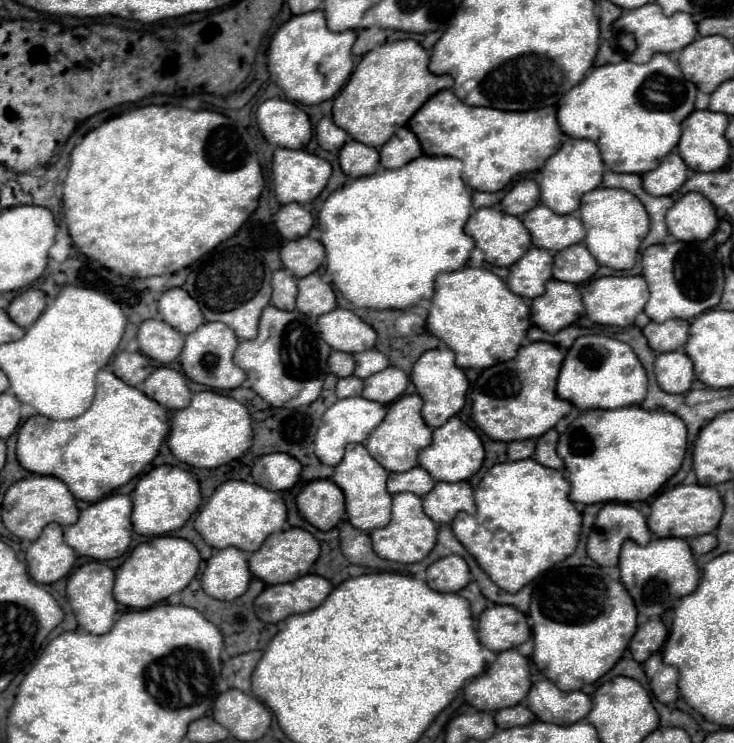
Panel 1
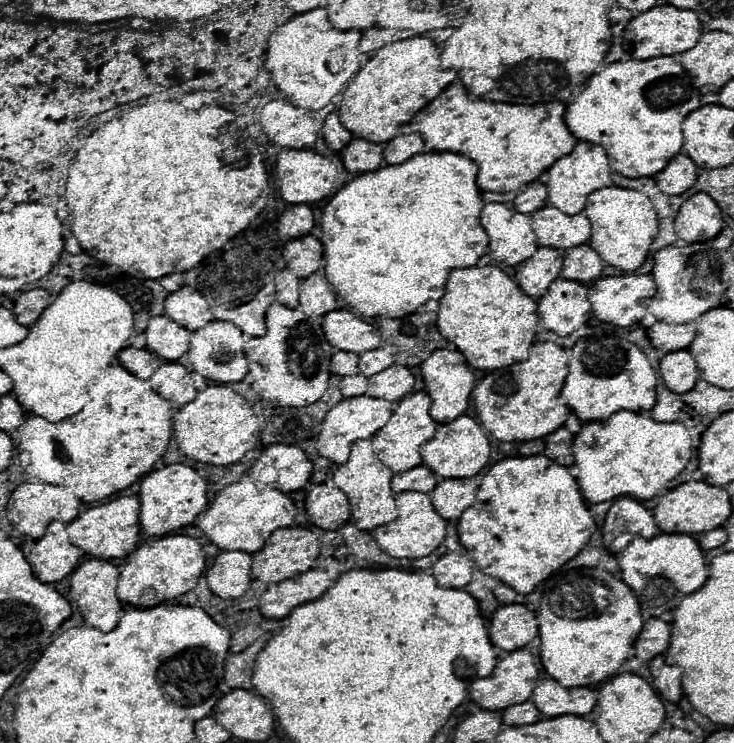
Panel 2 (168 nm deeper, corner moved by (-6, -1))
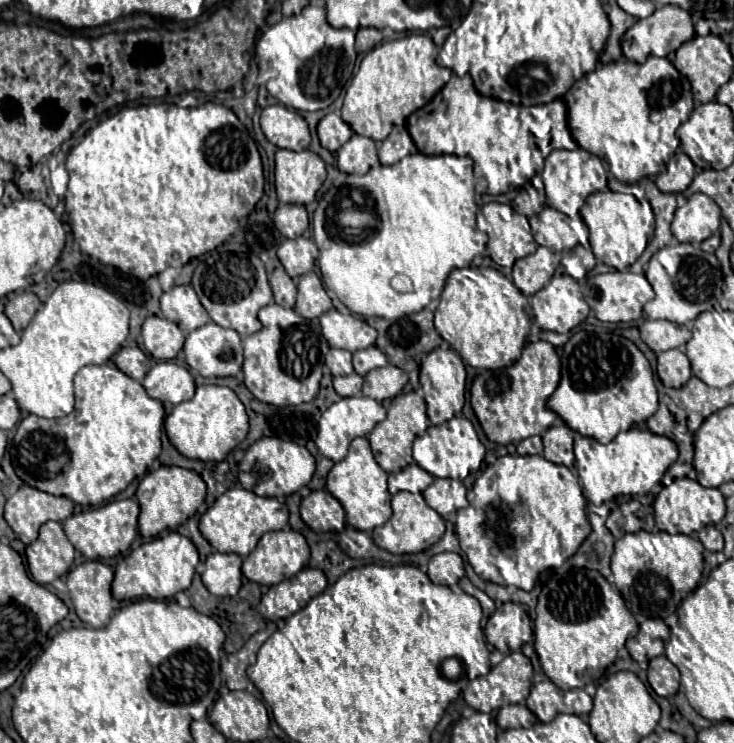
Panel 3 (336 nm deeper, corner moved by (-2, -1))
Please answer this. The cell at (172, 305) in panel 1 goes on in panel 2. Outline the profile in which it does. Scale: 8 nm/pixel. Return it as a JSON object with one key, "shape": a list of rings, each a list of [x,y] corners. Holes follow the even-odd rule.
{"shape":[[[182,286],[180,290],[168,294],[164,304],[166,316],[176,324],[182,324],[186,330],[198,330],[212,320],[206,298],[190,286]]]}

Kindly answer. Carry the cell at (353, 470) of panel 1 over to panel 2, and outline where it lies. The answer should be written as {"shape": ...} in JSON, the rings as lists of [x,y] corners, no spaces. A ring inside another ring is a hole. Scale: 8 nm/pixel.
{"shape":[[[356,440],[348,462],[338,466],[336,474],[332,476],[330,482],[334,484],[334,488],[340,488],[350,498],[351,517],[360,530],[372,532],[376,526],[390,524],[392,520],[398,518],[398,508],[396,508],[392,486],[390,486],[392,476],[394,476],[394,472],[390,468],[386,468],[374,456],[370,440]]]}

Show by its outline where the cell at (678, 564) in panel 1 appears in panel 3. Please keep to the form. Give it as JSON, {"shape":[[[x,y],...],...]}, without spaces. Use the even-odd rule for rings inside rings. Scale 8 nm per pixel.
{"shape":[[[634,532],[624,534],[616,540],[612,554],[612,574],[614,586],[626,600],[632,614],[642,614],[648,618],[666,618],[676,612],[678,604],[696,590],[702,568],[704,568],[704,546],[696,534],[668,534],[668,532]],[[656,586],[666,588],[666,602],[658,604],[654,600]]]}

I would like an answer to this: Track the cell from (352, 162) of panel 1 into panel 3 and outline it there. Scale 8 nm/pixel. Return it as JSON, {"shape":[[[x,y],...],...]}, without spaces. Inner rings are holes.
{"shape":[[[354,134],[336,152],[336,164],[346,174],[366,174],[374,164],[378,164],[374,140]]]}

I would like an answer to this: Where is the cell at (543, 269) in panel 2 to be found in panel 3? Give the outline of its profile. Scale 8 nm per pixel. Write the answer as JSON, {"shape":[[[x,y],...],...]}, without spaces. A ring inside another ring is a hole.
{"shape":[[[538,246],[538,250],[514,264],[512,280],[524,296],[532,296],[542,290],[554,274],[554,252],[550,248]]]}

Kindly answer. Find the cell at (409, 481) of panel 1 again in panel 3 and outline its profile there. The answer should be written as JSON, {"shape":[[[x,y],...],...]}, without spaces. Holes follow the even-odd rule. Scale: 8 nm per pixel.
{"shape":[[[410,464],[396,474],[388,474],[388,492],[396,494],[402,490],[408,492],[424,492],[432,484],[432,476],[422,470],[418,464]]]}

